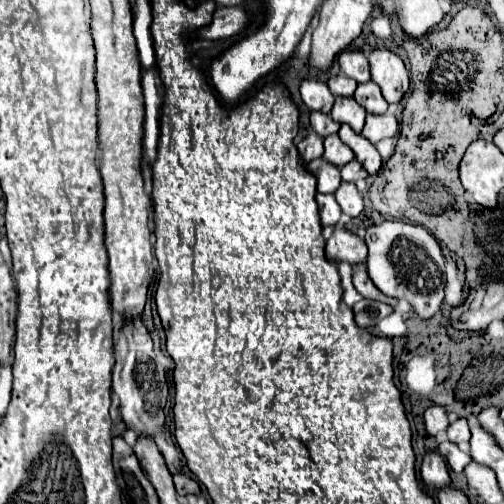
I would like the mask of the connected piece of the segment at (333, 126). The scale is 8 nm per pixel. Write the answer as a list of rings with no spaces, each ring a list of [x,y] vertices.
[[[313,111],[311,115],[309,115],[309,121],[311,121],[311,129],[315,131],[315,133],[319,133],[321,137],[327,137],[327,135],[333,135],[333,133],[337,133],[339,131],[339,123],[335,123],[329,115],[325,115],[325,113],[319,113],[319,111]]]

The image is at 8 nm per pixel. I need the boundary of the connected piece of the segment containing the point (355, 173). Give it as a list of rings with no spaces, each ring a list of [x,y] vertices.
[[[351,161],[341,169],[341,179],[347,183],[355,183],[357,179],[365,179],[365,177],[367,177],[367,171],[363,167],[359,167],[357,161]]]

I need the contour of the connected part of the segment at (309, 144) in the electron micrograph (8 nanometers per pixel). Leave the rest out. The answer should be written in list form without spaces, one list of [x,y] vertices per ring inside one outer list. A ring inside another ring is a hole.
[[[309,133],[309,135],[297,145],[297,149],[299,149],[299,157],[301,157],[305,163],[309,163],[311,159],[319,159],[319,157],[323,155],[323,139],[321,139],[319,135],[315,135],[315,133]]]

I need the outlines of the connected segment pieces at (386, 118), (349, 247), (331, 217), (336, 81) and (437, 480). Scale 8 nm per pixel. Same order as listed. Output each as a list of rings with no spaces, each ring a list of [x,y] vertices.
[[[385,113],[385,115],[367,115],[361,135],[371,143],[379,143],[381,139],[395,137],[397,131],[399,131],[397,117],[393,113]]]
[[[337,229],[333,231],[333,235],[327,239],[327,245],[325,245],[325,255],[329,261],[333,263],[343,263],[347,261],[351,267],[359,265],[359,263],[365,263],[365,257],[367,257],[367,247],[365,243],[345,231],[345,229]]]
[[[317,193],[315,195],[315,201],[319,205],[319,213],[321,213],[321,225],[327,227],[327,225],[335,225],[339,219],[341,219],[341,209],[335,201],[333,195],[321,195]]]
[[[335,75],[335,77],[329,77],[327,87],[335,97],[353,97],[357,83],[345,75]]]
[[[433,451],[433,453],[427,453],[423,457],[423,463],[421,463],[421,481],[423,481],[425,487],[435,489],[435,491],[451,485],[447,465],[445,465],[445,461],[443,461],[443,457],[439,453]]]

